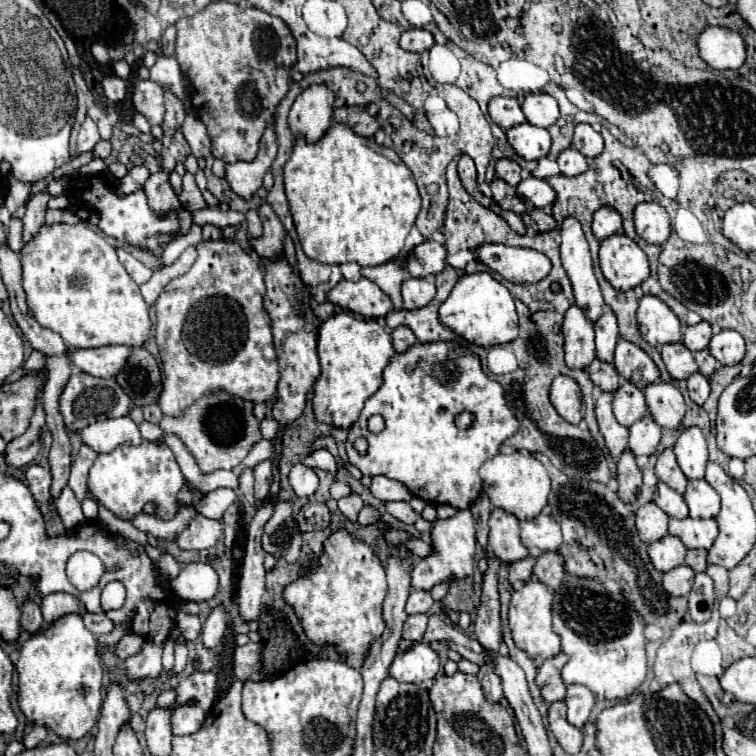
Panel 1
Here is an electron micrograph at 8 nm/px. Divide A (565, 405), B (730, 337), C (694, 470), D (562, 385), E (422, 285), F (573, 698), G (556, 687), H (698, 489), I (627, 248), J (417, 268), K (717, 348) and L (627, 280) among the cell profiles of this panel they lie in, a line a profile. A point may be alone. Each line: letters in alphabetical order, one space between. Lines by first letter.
A D
B K
C
E
F
G
H
I L
J

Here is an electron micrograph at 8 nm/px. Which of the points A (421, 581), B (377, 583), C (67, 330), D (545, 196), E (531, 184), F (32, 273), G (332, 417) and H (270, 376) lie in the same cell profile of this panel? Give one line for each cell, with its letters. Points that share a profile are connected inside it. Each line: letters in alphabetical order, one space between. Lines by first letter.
A
B
C F
D E
G
H

